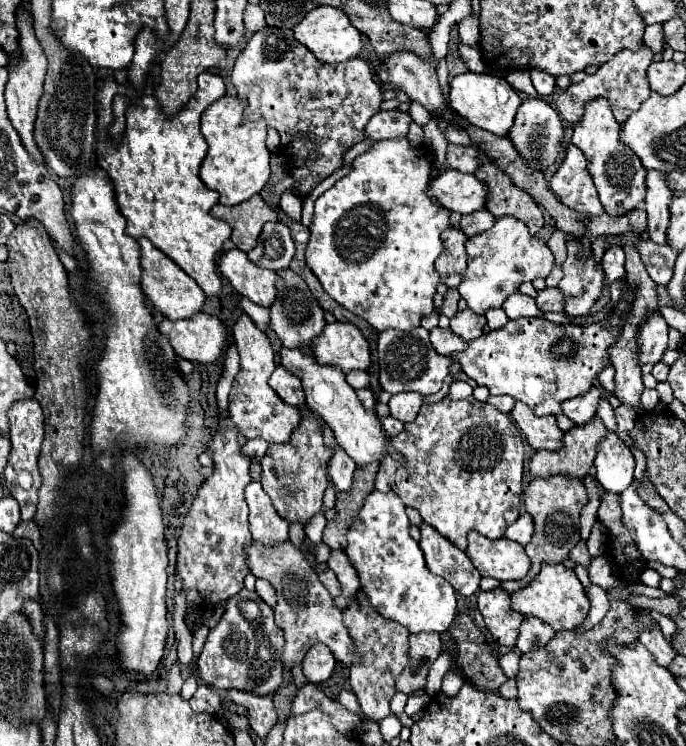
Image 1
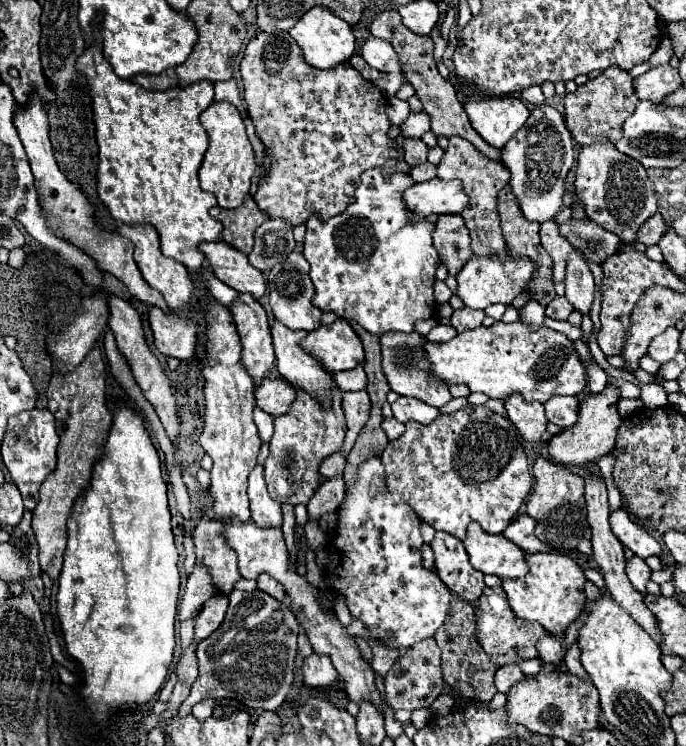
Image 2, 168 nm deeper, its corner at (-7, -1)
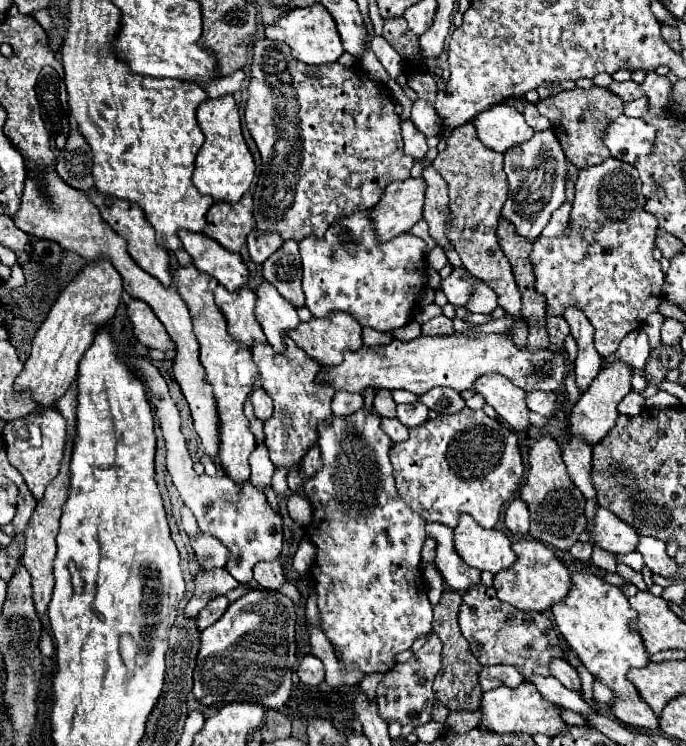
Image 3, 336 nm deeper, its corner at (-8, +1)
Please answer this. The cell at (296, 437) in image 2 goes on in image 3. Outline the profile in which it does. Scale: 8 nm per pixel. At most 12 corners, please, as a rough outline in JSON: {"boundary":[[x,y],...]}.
{"boundary":[[291,339],[251,345],[273,399],[265,445],[275,467],[299,467],[331,419],[335,389]]}

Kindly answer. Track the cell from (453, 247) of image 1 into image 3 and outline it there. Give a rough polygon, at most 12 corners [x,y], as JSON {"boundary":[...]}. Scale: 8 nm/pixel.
{"boundary":[[427,157],[423,219],[439,247],[451,247],[445,237],[449,197],[445,179]]}

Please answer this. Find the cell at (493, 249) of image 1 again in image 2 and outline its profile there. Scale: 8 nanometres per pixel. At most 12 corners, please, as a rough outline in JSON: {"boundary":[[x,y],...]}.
{"boundary":[[472,255],[456,275],[472,309],[510,305],[534,279],[532,259]]}

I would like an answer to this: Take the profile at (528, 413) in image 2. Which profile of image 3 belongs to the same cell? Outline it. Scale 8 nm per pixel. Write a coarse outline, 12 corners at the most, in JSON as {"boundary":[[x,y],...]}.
{"boundary":[[499,373],[477,379],[483,395],[513,429],[529,427],[525,391]]}

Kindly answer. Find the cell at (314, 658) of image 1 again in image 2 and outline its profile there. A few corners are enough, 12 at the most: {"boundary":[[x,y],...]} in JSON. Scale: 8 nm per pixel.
{"boundary":[[328,655],[306,657],[308,687],[328,687],[338,679]]}

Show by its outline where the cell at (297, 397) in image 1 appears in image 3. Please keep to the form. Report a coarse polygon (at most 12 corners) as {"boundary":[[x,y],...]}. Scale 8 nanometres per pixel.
{"boundary":[[263,389],[251,393],[255,417],[267,421],[273,401]]}

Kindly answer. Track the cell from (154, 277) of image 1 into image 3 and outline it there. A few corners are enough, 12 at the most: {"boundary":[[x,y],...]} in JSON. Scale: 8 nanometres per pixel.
{"boundary":[[91,191],[133,261],[171,285],[169,253],[137,203]]}

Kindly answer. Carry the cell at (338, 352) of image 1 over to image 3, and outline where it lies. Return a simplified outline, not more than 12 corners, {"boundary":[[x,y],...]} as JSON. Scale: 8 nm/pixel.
{"boundary":[[349,313],[301,321],[289,337],[321,365],[359,349]]}

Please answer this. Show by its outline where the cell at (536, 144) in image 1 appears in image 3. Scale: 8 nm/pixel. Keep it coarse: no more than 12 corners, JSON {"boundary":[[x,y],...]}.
{"boundary":[[551,129],[505,153],[503,219],[535,241],[565,201]]}

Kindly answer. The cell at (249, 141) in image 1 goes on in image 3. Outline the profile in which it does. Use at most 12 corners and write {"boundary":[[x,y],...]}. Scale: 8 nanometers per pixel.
{"boundary":[[233,95],[205,99],[193,185],[237,203],[255,163]]}

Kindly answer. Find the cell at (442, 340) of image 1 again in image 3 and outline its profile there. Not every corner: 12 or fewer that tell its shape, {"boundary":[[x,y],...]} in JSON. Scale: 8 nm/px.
{"boundary":[[437,315],[421,323],[421,335],[455,333],[453,321]]}

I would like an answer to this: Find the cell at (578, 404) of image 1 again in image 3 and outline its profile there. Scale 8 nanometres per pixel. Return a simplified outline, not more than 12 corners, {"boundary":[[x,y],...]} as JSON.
{"boundary":[[545,391],[525,393],[529,411],[553,417],[557,393]]}

